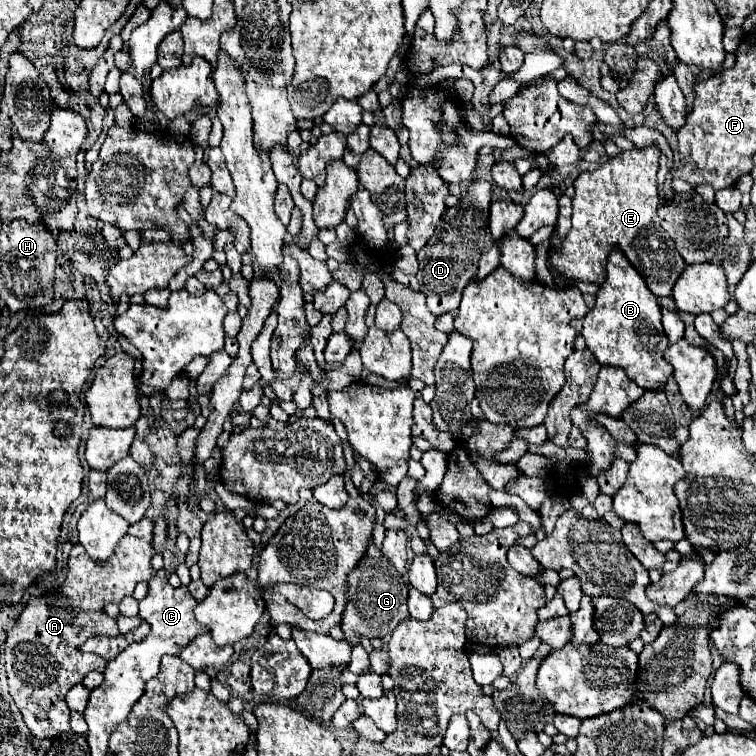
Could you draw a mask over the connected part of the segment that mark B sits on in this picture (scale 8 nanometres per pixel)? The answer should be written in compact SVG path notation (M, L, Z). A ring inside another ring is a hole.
M613 248L607 260L607 278L599 286L597 302L581 320L573 320L571 326L585 338L589 350L599 364L621 366L627 376L645 390L663 388L671 370L671 364L663 360L663 352L669 340L661 326L661 306L647 288L643 276L627 260L627 256Z

